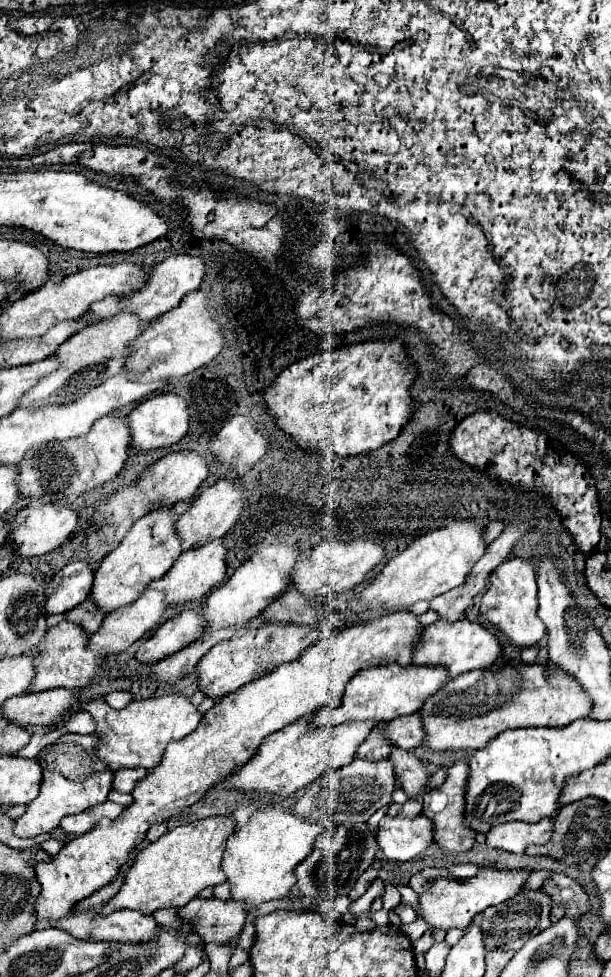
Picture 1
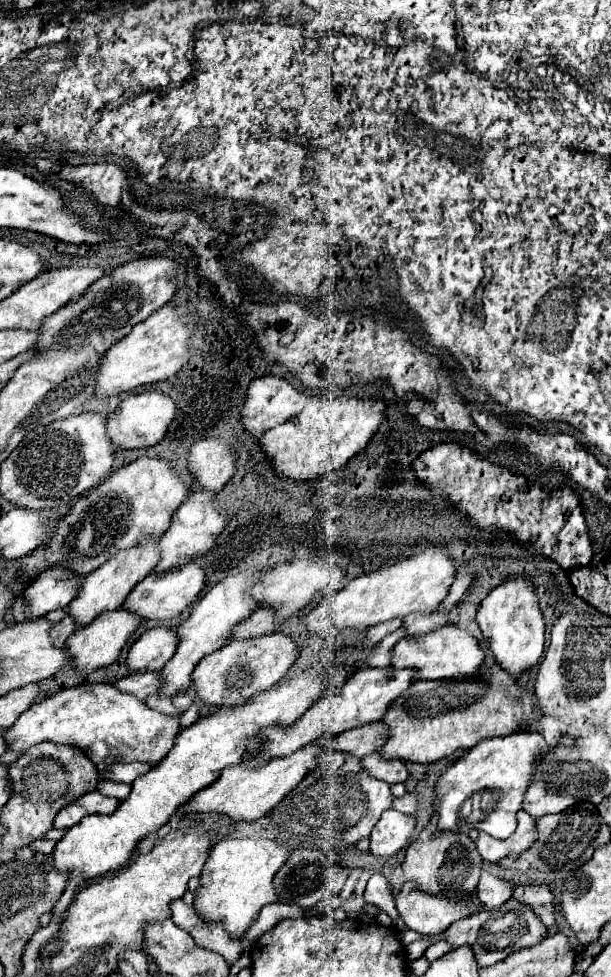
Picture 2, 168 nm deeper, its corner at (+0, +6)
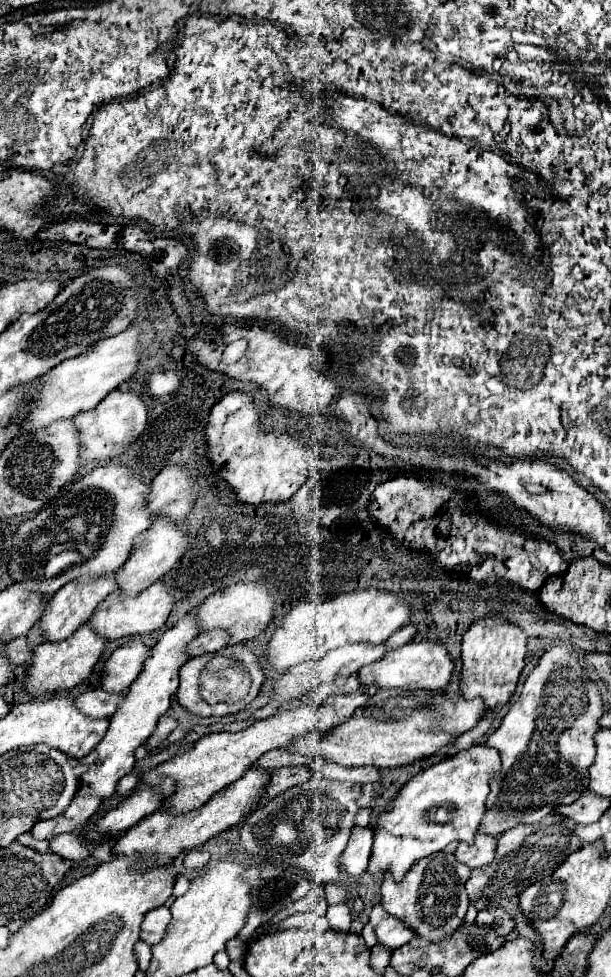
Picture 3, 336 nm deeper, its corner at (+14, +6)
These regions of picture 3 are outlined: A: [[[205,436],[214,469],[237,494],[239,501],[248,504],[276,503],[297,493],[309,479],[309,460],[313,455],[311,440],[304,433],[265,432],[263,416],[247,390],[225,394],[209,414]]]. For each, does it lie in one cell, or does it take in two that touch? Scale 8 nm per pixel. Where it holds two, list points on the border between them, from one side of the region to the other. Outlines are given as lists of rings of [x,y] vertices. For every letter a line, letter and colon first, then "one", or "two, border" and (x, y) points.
A: one

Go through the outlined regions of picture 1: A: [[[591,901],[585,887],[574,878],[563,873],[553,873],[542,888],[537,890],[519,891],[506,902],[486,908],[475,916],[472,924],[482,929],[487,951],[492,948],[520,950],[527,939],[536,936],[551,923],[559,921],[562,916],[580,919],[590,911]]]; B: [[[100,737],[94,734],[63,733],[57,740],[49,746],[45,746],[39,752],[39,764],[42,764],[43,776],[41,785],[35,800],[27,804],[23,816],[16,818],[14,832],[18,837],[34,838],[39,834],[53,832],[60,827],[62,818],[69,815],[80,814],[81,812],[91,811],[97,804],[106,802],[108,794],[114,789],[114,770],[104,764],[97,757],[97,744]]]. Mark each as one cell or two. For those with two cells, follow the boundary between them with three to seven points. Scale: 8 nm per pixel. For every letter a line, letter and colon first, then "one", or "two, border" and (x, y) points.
A: two, border (542, 888), (550, 898), (549, 917), (552, 922)
B: one

